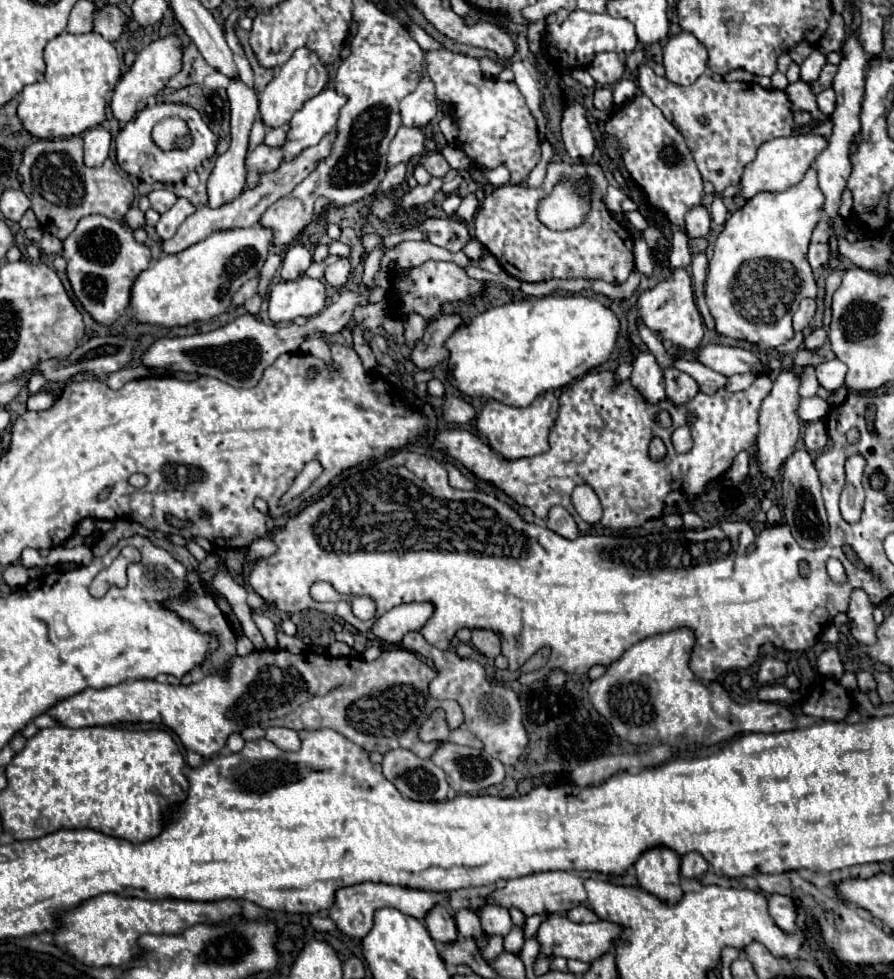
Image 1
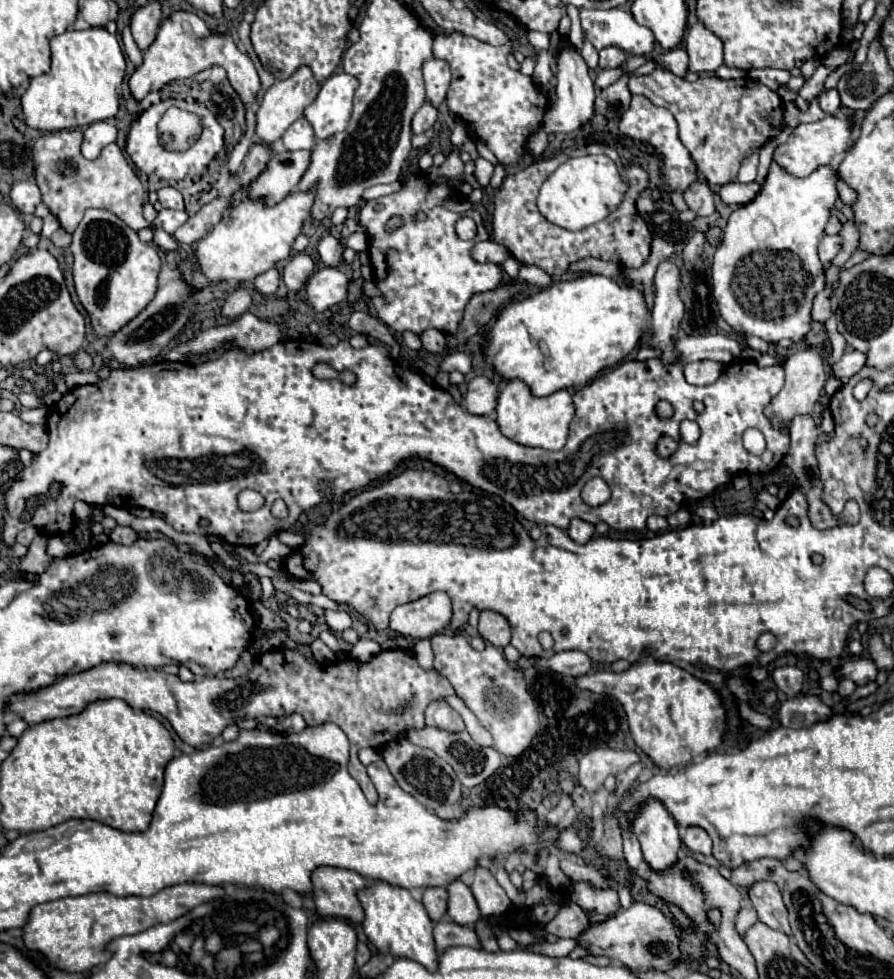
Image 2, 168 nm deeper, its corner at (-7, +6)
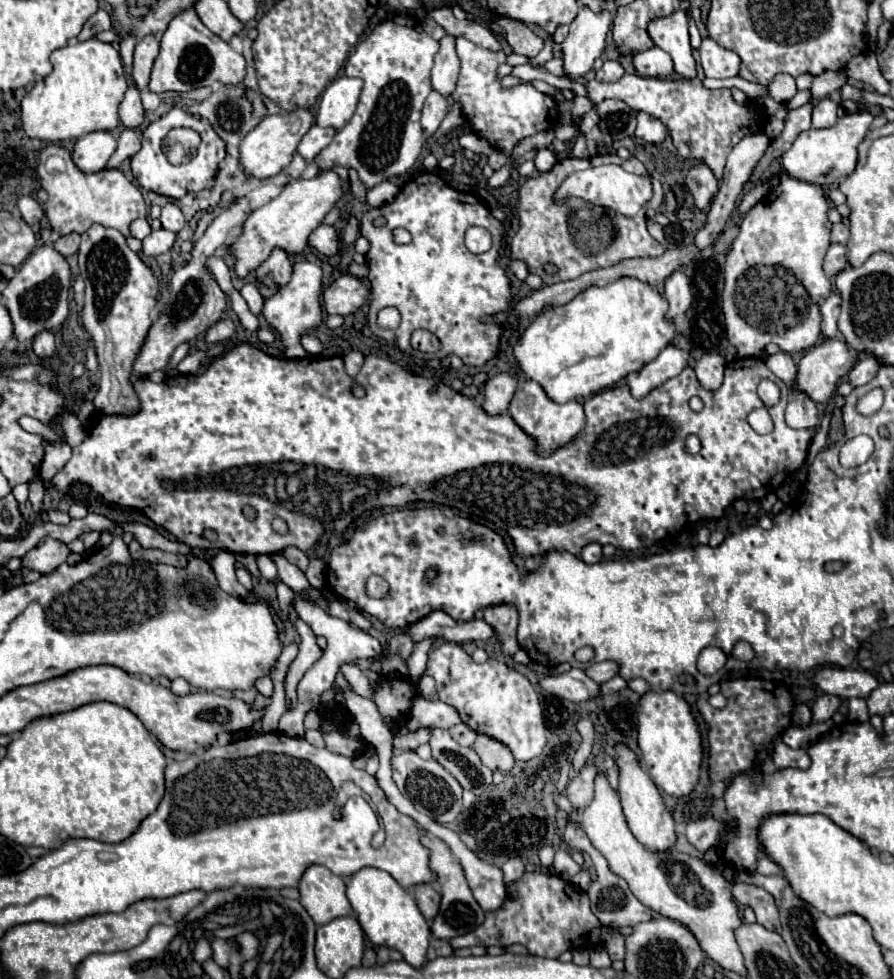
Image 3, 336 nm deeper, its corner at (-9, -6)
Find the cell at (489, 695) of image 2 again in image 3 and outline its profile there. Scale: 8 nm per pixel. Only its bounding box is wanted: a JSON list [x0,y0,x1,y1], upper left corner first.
[424,642,547,761]

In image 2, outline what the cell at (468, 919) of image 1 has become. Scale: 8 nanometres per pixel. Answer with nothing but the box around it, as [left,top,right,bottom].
[448,880,480,926]

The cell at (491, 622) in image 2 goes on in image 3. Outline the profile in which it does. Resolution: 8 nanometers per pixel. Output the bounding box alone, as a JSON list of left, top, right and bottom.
[484,604,520,654]

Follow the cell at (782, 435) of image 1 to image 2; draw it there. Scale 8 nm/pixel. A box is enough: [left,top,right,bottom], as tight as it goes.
[764,346,826,430]

